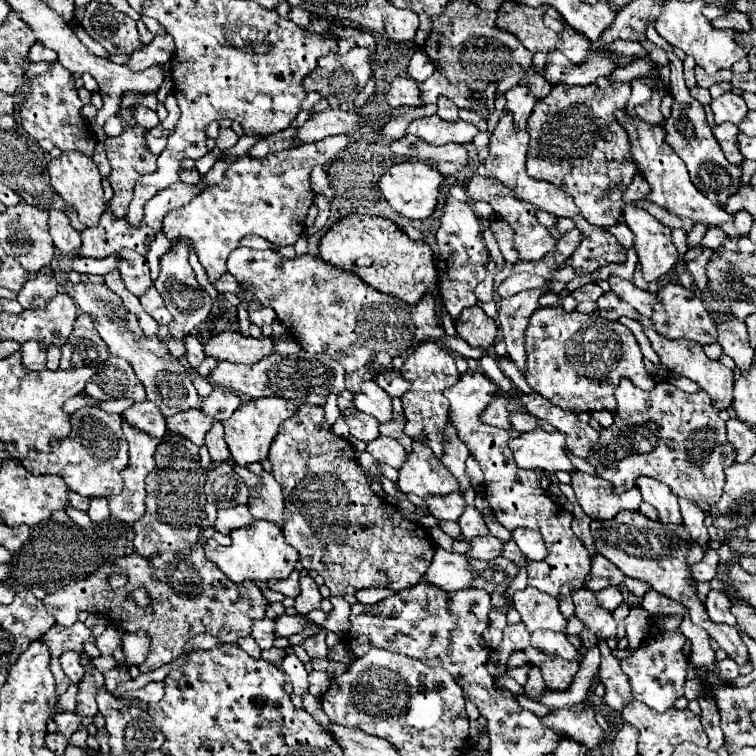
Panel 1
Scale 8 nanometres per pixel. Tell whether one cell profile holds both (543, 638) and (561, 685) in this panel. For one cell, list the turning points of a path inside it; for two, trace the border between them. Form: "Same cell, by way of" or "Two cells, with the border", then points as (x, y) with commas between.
Two cells, with the border (530, 644), (538, 646), (539, 649), (550, 654), (550, 656), (562, 657), (564, 660), (577, 662)

